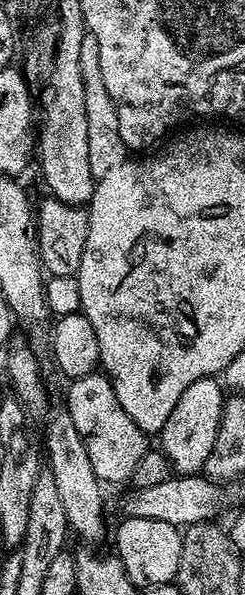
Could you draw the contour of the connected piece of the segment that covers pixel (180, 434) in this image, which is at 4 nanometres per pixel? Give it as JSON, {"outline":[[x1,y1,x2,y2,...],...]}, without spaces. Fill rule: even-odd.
{"outline":[[216,377,195,380,183,396,171,408,167,424,159,435,159,448,165,453,170,467,181,476,197,476,204,471,207,456,211,456,211,444,215,444,215,432,219,432,219,416,225,406,226,395],[218,382,218,383,217,383]]}

